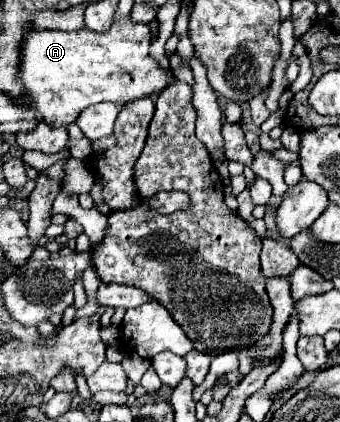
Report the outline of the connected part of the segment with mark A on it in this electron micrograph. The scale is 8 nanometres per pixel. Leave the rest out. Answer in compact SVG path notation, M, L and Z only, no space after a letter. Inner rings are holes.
M130 16L120 18L104 34L88 28L80 32L32 30L22 42L20 80L28 88L40 118L54 128L67 128L90 104L114 102L126 106L132 100L156 98L172 84L172 72L160 68L150 56L150 40L150 26L132 22Z

